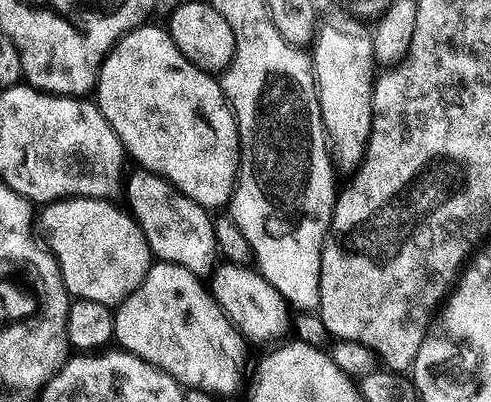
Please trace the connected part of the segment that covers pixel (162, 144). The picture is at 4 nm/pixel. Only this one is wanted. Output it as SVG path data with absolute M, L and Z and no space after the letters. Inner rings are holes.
M145 22L134 29L133 32L127 32L109 52L104 60L104 65L100 67L100 76L96 79L94 103L102 110L106 122L110 122L114 134L118 134L125 153L131 159L133 156L140 163L137 165L143 171L152 172L155 176L168 180L178 191L186 194L195 204L200 204L204 208L215 210L215 208L222 207L223 204L225 207L231 201L232 191L236 188L236 175L240 172L240 135L236 125L236 115L233 114L232 107L228 105L228 99L224 96L221 81L213 73L204 72L198 66L194 66L194 62L190 62L186 58L186 54L182 54L182 50L178 50L178 46L174 46L172 36L168 33L167 27L160 25L159 28L158 25L152 23Z

